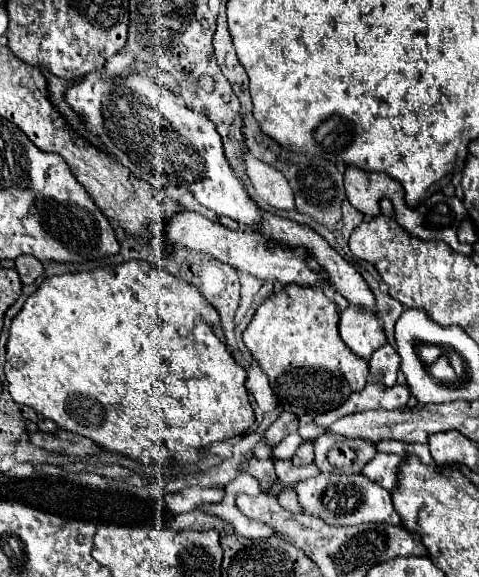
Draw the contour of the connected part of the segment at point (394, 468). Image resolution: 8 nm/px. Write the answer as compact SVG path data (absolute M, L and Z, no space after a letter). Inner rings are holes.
M377 453L377 457L373 461L369 461L361 473L369 475L369 479L377 479L377 483L381 483L381 487L393 491L399 485L397 473L399 473L401 463L403 463L401 455Z

